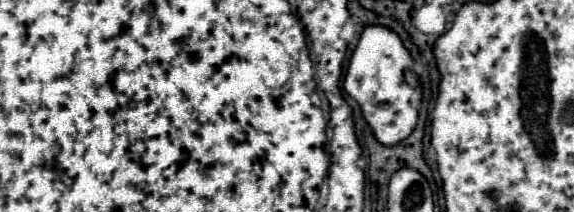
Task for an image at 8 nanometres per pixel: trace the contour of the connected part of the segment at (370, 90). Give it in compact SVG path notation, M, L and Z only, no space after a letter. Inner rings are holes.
M366 26L346 70L346 94L360 104L376 140L386 146L394 146L408 138L418 122L422 88L412 72L412 66L412 54L394 30L386 26Z

